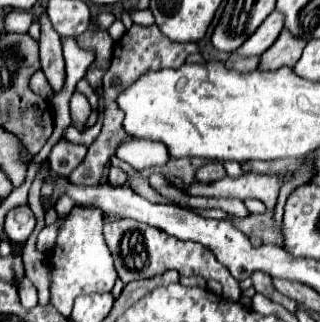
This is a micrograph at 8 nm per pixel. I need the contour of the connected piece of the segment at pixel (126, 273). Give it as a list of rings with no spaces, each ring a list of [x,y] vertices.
[[[134,220],[110,222],[108,226],[104,226],[104,238],[106,238],[106,246],[110,248],[110,254],[114,258],[118,278],[124,284],[142,280],[142,278],[154,278],[154,276],[162,274],[162,270],[174,270],[174,262],[182,262],[182,266],[178,266],[178,272],[182,276],[204,276],[206,280],[210,280],[210,278],[218,280],[224,288],[222,294],[228,300],[238,302],[242,296],[240,284],[232,278],[232,274],[224,266],[218,264],[214,254],[210,250],[206,250],[202,244],[180,242],[174,236],[164,234],[158,228],[152,228],[142,222],[134,222]]]

